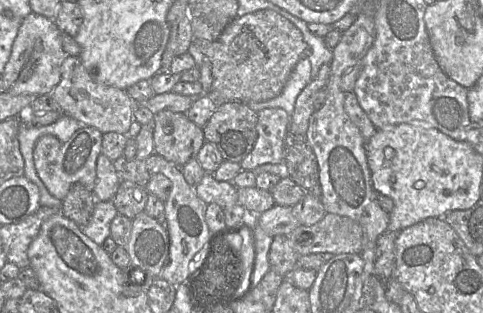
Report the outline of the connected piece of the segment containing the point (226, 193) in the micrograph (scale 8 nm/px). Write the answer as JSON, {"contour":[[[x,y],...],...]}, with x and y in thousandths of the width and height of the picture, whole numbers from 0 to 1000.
{"contour":[[[424,553],[404,617],[422,652],[447,649],[462,668],[493,649],[491,597],[482,581],[453,581],[439,553]]]}

